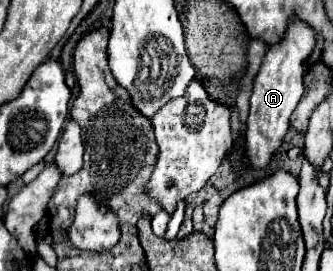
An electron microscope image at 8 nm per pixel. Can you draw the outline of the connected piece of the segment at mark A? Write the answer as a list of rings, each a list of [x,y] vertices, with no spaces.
[[[289,18],[289,28],[285,34],[267,46],[263,56],[259,74],[253,82],[253,94],[249,100],[249,118],[247,118],[247,156],[255,168],[263,168],[269,164],[273,152],[281,146],[281,140],[289,128],[289,118],[303,96],[303,74],[305,60],[313,52],[313,44],[317,44],[317,34],[313,28],[301,18]]]

